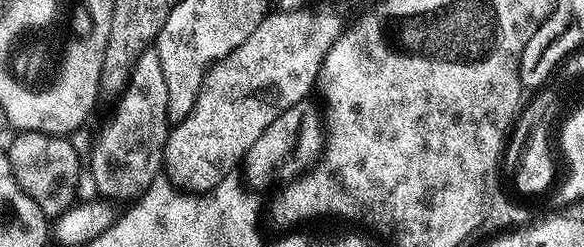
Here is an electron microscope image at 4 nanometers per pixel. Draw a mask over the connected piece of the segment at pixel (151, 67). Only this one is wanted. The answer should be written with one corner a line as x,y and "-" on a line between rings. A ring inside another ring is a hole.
148,47
136,60
129,75
128,85
113,106
115,110
112,111
111,118
100,127
99,134
91,145
89,170
93,175
100,198
110,199
115,203
127,200
130,202
132,199
138,199
153,183
153,179
160,176
163,169
163,148
169,132
167,119
169,87
165,87
165,73
161,71
161,63
157,59
154,48

